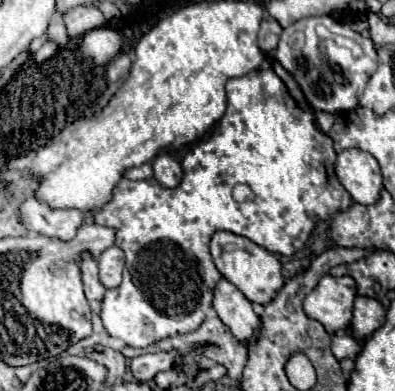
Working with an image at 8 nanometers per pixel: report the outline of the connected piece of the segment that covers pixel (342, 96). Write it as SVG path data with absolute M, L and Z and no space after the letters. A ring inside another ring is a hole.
M329 16L303 18L303 20L297 20L295 24L291 24L289 28L285 28L281 34L275 58L297 80L305 98L313 106L313 110L315 112L327 112L327 114L353 110L359 104L361 92L365 90L365 84L367 84L369 76L375 72L375 64L377 64L377 52L373 48L373 42L369 38L361 38L359 34L355 34L349 28L349 24L339 24L337 20L333 20ZM317 24L331 26L331 30L341 30L347 38L355 40L361 46L361 54L351 56L351 50L345 50L345 54L339 56L339 52L333 52L339 46L335 46L333 42L323 42L315 32Z

